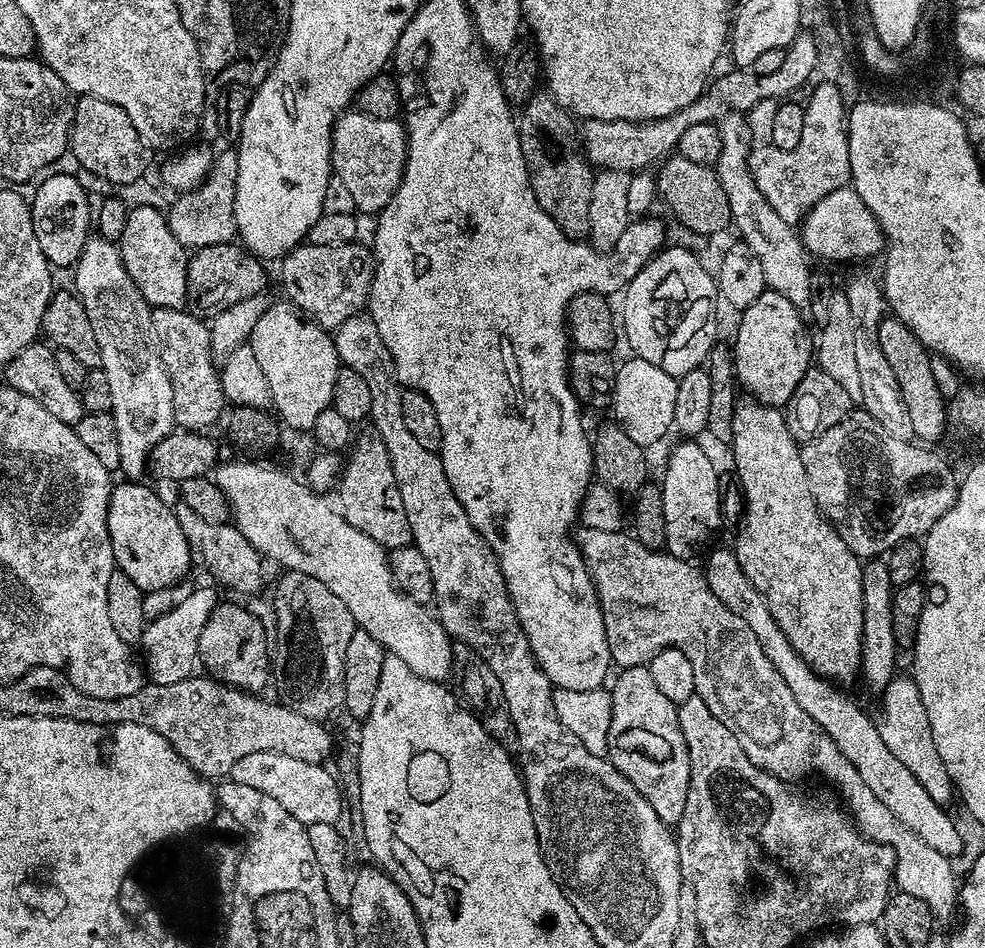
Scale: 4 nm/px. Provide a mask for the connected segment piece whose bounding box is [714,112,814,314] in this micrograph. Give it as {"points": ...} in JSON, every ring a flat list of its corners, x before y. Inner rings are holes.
{"points":[[728,112,718,121,722,134,722,154,714,165,716,177,722,182,722,190,726,190,726,202,730,202,730,214,734,228,740,231,739,239,762,262,762,274,766,274,768,288,782,294,782,298,794,302,794,306,802,314,812,309,810,278,814,271,808,265,810,256,804,249,801,233,793,225,787,224,780,215,762,198,762,190,754,182,748,169,748,159,752,154,754,141,750,134,747,119,739,112]]}

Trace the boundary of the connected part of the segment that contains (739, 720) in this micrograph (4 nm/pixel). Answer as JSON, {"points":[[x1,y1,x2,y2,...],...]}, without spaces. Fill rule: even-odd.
{"points":[[581,527,575,533,574,539,596,587,602,622,606,630,606,642,612,655,612,664,618,666,617,669,647,666,663,648,682,650,682,654,690,658,690,666,694,666,696,695,702,698,702,702,709,704,710,714,720,716,722,713,722,726,726,726,730,734,734,734,748,764,754,764,785,782,800,780,810,772,817,772,822,779,829,780,836,787,837,794,844,799,843,807,854,821,857,831,869,841,873,840,873,845,885,844,892,849,895,887,906,894,914,894,914,898,922,898,922,902,930,906,933,917,940,918,950,915,954,910,957,911,960,884,958,876,956,880,955,870,952,869,953,861,938,854,938,850,926,846,926,842,922,842,922,838,918,838,914,830,902,826,902,822,898,822,898,818,894,818,894,814,890,814,890,810,886,810,886,806,878,802,878,798,871,792,870,786,862,782,862,774,854,770,846,754,842,754,842,750,834,746,824,729,816,725,814,718,810,718,810,714,806,714,806,710,798,706,798,698,794,698,782,674,778,674,770,658,766,658,750,626,716,597,699,567,696,569,688,560,679,560,667,550,642,546,642,542,638,542,635,535,624,530,611,532],[715,684,724,688,724,697,720,700,721,709,708,693,708,688,714,687]]}

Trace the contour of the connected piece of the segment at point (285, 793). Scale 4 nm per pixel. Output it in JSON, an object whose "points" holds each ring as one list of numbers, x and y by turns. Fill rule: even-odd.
{"points":[[255,751,234,762,229,779,253,787,277,799,290,814,305,824,326,822,336,824,342,814,342,796,335,778,321,764,299,761,298,758,274,754,270,751]]}

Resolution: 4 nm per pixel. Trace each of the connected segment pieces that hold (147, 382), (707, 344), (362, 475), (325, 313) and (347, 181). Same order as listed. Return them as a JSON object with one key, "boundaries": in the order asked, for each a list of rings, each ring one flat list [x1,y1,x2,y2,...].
{"boundaries":[[[101,238,89,239,74,265,75,272,74,292,85,306,101,350,100,368,108,383,110,411,118,430,119,471,125,472,129,481,136,482,143,477,140,476,143,472,149,471,154,446,177,427,170,374,154,338,153,307,142,298,138,286,134,286,134,278,126,274,115,243]],[[665,247,623,289,622,336,628,339,632,356,642,358,658,370,677,378,701,367,716,337,716,277,700,265,700,260,684,248]],[[371,426,365,428,361,436,359,433,355,437,350,448,352,457,346,460,342,468,342,475,338,481,339,511,344,513,346,522,350,522,354,530,370,534,370,538,374,538,374,542,378,542,386,550,409,547,412,544,412,527,402,506,402,494,394,478,386,442,382,442,382,434,375,428]],[[307,242,292,249,287,256,279,261,280,280,284,283,284,292,289,301,297,304,304,314,316,321,321,328,335,330,346,322,346,318,359,316,365,311,370,294,370,286,376,269,376,258,371,247,360,245,360,242,343,244,342,246,314,246]],[[348,110,332,126,332,171,351,191,356,212,379,214,398,190,408,160,408,134,399,119,374,118]]]}

